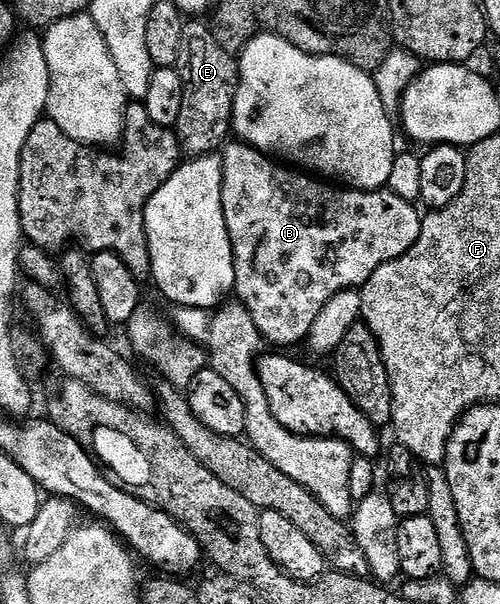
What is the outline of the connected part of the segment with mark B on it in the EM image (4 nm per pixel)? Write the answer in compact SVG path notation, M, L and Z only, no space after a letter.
M240 142L226 143L220 149L219 155L222 162L223 218L226 219L226 226L230 234L230 242L234 254L235 295L237 294L236 299L239 303L249 311L251 318L255 322L255 326L259 330L261 339L266 345L273 344L269 346L276 346L281 350L289 350L292 344L297 344L300 340L302 343L308 337L309 330L315 322L315 318L319 318L319 310L323 310L323 306L334 294L360 289L369 280L369 275L372 272L379 270L379 266L383 266L387 262L391 262L395 258L407 254L407 250L411 250L411 246L415 246L415 242L419 238L421 221L423 219L422 213L417 213L413 209L416 207L410 201L400 200L394 192L388 190L358 192L355 188L334 186L332 183L322 182L320 179L314 178L304 171L294 170L292 167L266 156L258 148L252 148L249 144L242 144Z

